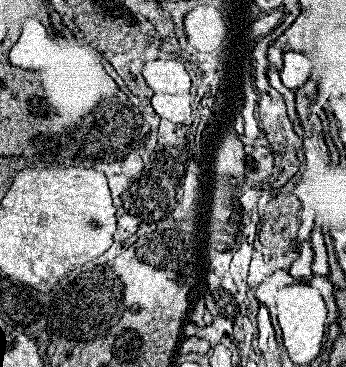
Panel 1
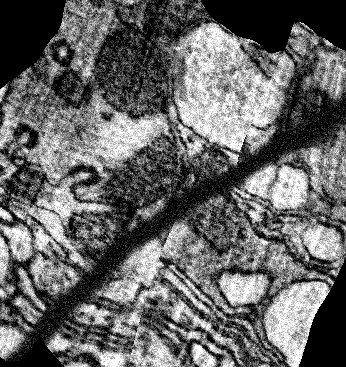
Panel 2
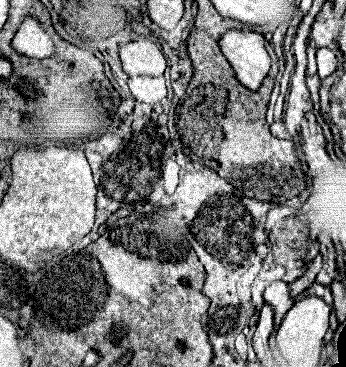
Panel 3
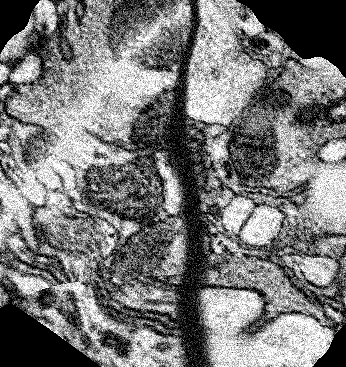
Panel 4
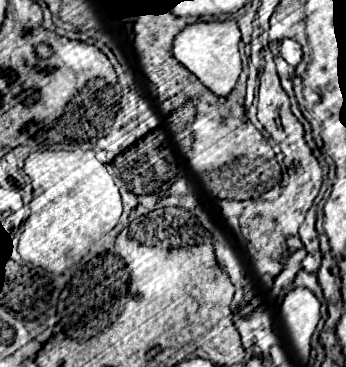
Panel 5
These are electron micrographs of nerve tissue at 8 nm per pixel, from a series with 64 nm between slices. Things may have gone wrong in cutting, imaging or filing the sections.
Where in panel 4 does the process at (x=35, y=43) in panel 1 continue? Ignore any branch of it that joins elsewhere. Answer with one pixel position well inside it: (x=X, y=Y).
(x=332, y=151)

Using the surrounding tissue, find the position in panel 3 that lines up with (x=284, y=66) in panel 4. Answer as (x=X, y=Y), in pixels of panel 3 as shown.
(x=0, y=138)

